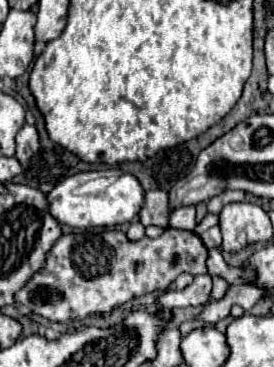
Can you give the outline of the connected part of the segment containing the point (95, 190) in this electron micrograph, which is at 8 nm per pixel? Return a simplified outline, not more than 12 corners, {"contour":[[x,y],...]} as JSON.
{"contour":[[119,168],[78,172],[46,200],[82,230],[130,222],[144,190]]}

